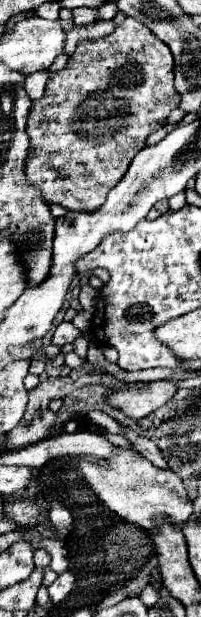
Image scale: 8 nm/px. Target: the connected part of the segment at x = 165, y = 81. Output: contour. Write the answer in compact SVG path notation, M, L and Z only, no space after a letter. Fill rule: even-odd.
M126 17L122 25L118 25L110 35L102 37L102 39L96 39L96 41L84 40L74 51L74 55L70 55L66 67L62 71L56 71L50 75L50 81L46 85L46 91L44 91L44 97L38 99L38 101L32 101L32 109L30 109L30 115L28 115L28 125L26 125L26 133L30 137L30 151L28 151L28 159L26 159L26 181L28 185L32 187L38 187L44 201L50 203L50 205L62 205L70 211L94 211L96 207L100 207L104 201L106 201L106 195L110 191L110 187L114 187L114 183L118 183L118 179L122 179L122 175L126 173L126 167L130 167L134 155L144 147L144 141L146 137L160 129L164 123L166 123L166 117L170 115L170 111L178 105L178 93L176 93L176 101L174 101L174 59L172 59L172 51L168 49L166 43L162 43L144 23L140 23L138 19L134 17ZM84 105L100 105L98 109L106 109L108 111L108 135L80 135L76 125L78 125L78 109L82 109Z

